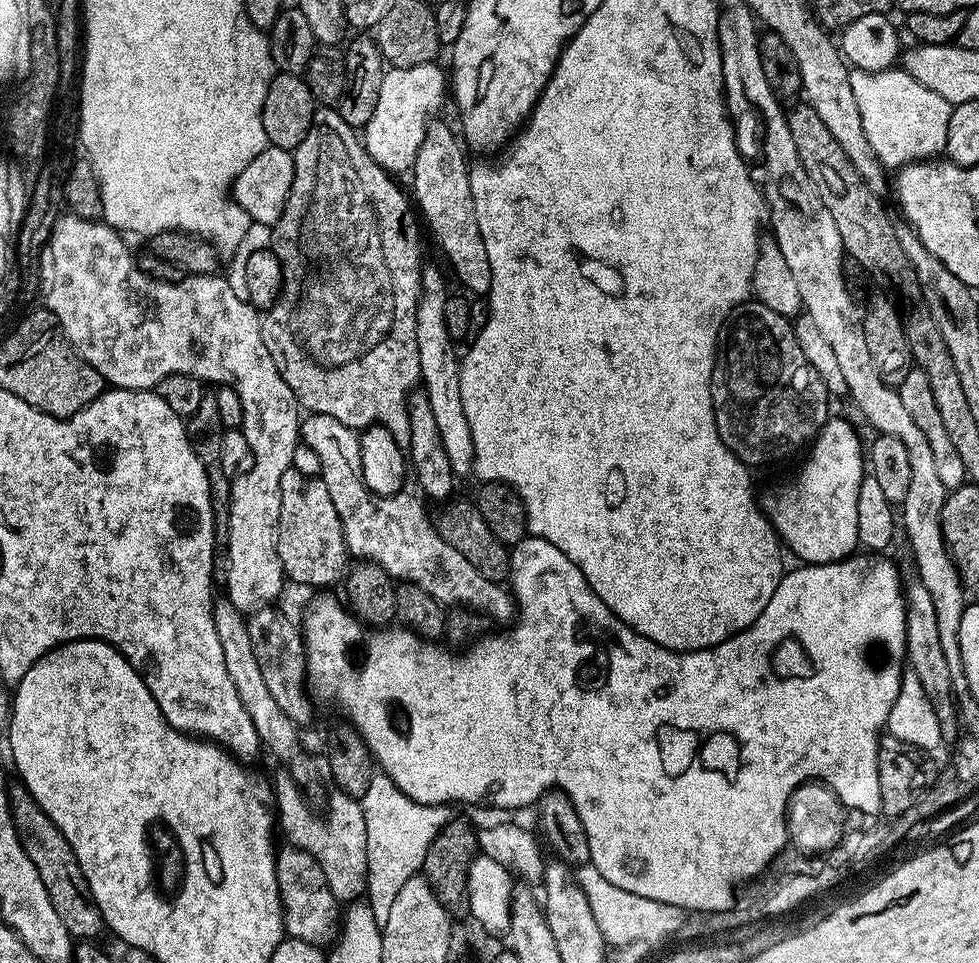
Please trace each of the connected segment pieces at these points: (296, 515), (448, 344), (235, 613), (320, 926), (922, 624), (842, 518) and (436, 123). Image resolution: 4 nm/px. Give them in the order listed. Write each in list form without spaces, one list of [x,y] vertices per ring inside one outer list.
[[[290,467],[282,474],[280,487],[280,513],[278,514],[278,558],[282,558],[284,575],[296,584],[309,584],[312,590],[328,590],[331,584],[339,585],[348,575],[350,553],[344,541],[342,522],[338,518],[338,510],[334,510],[334,502],[330,498],[330,490],[326,490],[326,482],[317,476],[300,474],[296,468]]]
[[[425,267],[420,273],[420,295],[416,302],[418,322],[418,366],[420,384],[426,398],[430,398],[430,410],[442,437],[446,458],[450,458],[453,477],[472,476],[474,472],[474,434],[470,434],[470,422],[466,422],[466,406],[462,406],[462,382],[460,381],[461,357],[456,356],[457,345],[446,330],[446,302],[450,295],[444,289],[444,276],[436,268]]]
[[[226,598],[213,603],[214,630],[218,630],[218,643],[222,645],[222,659],[226,662],[226,671],[230,673],[230,682],[234,682],[234,690],[238,690],[238,698],[242,698],[242,706],[246,706],[246,714],[250,714],[250,722],[254,722],[254,730],[258,730],[258,738],[265,749],[268,748],[281,760],[286,771],[296,780],[300,788],[309,797],[320,792],[320,780],[316,777],[316,768],[310,757],[304,753],[300,745],[301,729],[286,714],[282,714],[278,702],[274,699],[266,681],[262,679],[262,669],[258,667],[258,658],[254,658],[254,645],[250,643],[250,630],[245,613],[239,612]]]
[[[281,847],[276,853],[276,877],[284,907],[285,933],[293,940],[305,940],[317,946],[324,946],[328,939],[331,941],[338,932],[338,901],[318,862],[306,850]]]
[[[920,579],[912,580],[912,585],[907,585],[906,599],[906,660],[910,663],[910,671],[922,682],[922,688],[932,700],[934,712],[938,714],[938,726],[942,730],[944,740],[955,741],[961,735],[961,725],[958,723],[958,705],[953,696],[952,683],[950,682],[950,666],[946,666],[946,654],[942,654],[942,642],[938,639],[938,621],[934,619],[934,600],[930,590],[922,586]]]
[[[829,418],[816,435],[808,461],[793,484],[776,488],[768,497],[763,497],[762,511],[783,547],[797,556],[804,564],[833,564],[846,560],[857,551],[858,538],[858,486],[862,486],[866,475],[866,448],[860,445],[860,436],[844,420]]]
[[[433,119],[429,123],[426,134],[422,138],[422,146],[418,150],[410,169],[412,188],[416,191],[414,204],[415,207],[416,204],[420,207],[420,212],[424,215],[424,220],[428,223],[433,238],[440,243],[440,248],[444,251],[445,258],[452,263],[457,278],[469,288],[467,291],[472,294],[487,294],[492,288],[490,258],[486,258],[486,242],[482,242],[482,234],[478,234],[478,218],[474,214],[474,198],[470,194],[470,178],[468,177],[470,160],[464,157],[466,148],[461,137],[457,135],[454,128],[453,132],[450,125],[443,124],[440,120]]]

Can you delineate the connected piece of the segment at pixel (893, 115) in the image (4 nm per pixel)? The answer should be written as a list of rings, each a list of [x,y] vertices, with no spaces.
[[[899,67],[887,68],[885,72],[849,71],[850,86],[854,90],[854,102],[858,102],[858,114],[862,114],[862,130],[866,130],[866,138],[881,164],[888,170],[899,170],[905,164],[915,164],[921,160],[939,157],[946,146],[946,130],[953,105],[942,98],[942,94],[934,94],[934,90],[926,90],[922,82],[918,82],[910,73],[901,71]]]

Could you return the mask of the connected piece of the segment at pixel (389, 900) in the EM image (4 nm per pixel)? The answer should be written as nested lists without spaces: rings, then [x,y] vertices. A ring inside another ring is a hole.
[[[383,774],[373,775],[366,794],[358,801],[366,820],[366,899],[370,910],[374,910],[374,918],[383,925],[398,890],[402,890],[402,885],[423,869],[430,842],[434,842],[440,831],[448,827],[449,809],[442,804],[414,802],[414,798],[402,794],[391,778]]]

